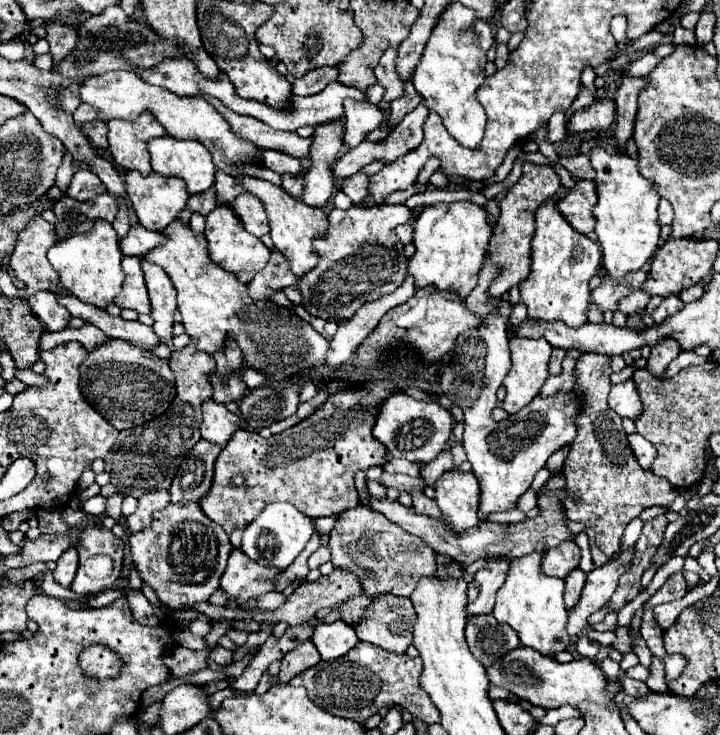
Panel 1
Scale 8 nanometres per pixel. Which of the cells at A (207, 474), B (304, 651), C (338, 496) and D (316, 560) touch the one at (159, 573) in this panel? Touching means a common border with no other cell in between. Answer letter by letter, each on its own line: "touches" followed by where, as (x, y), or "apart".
A: touches (185, 501)
B: apart
C: touches (211, 520)
D: apart

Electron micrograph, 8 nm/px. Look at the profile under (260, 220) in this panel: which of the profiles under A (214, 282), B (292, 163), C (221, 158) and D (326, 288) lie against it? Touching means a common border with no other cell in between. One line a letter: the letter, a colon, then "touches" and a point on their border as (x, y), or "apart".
A: apart
B: apart
C: apart
D: apart

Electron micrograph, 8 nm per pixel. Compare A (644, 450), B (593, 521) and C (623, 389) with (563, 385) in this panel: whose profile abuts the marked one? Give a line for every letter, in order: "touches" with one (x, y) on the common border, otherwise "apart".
A: apart
B: touches (573, 375)
C: apart

